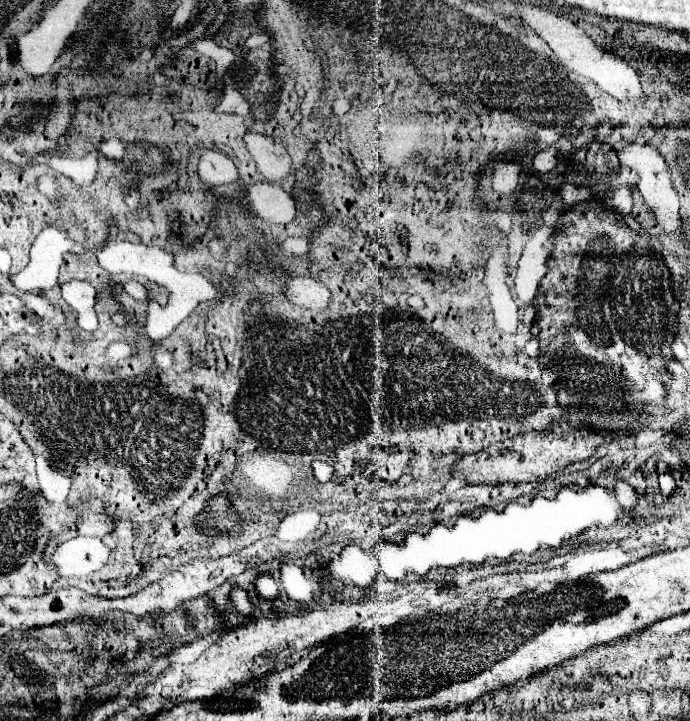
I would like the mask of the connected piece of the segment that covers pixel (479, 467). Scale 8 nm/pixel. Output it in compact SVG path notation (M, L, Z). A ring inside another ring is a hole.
M560 426L564 430L564 436L558 436L556 432L552 434L540 434L540 432L528 432L528 434L518 434L506 442L492 444L490 448L476 452L476 454L466 454L462 456L456 464L452 464L452 476L462 476L468 486L472 484L502 484L502 482L532 482L532 480L542 480L548 478L548 474L564 470L568 464L584 460L596 452L600 444L610 440L604 434L590 434L586 430L572 430L570 426Z

